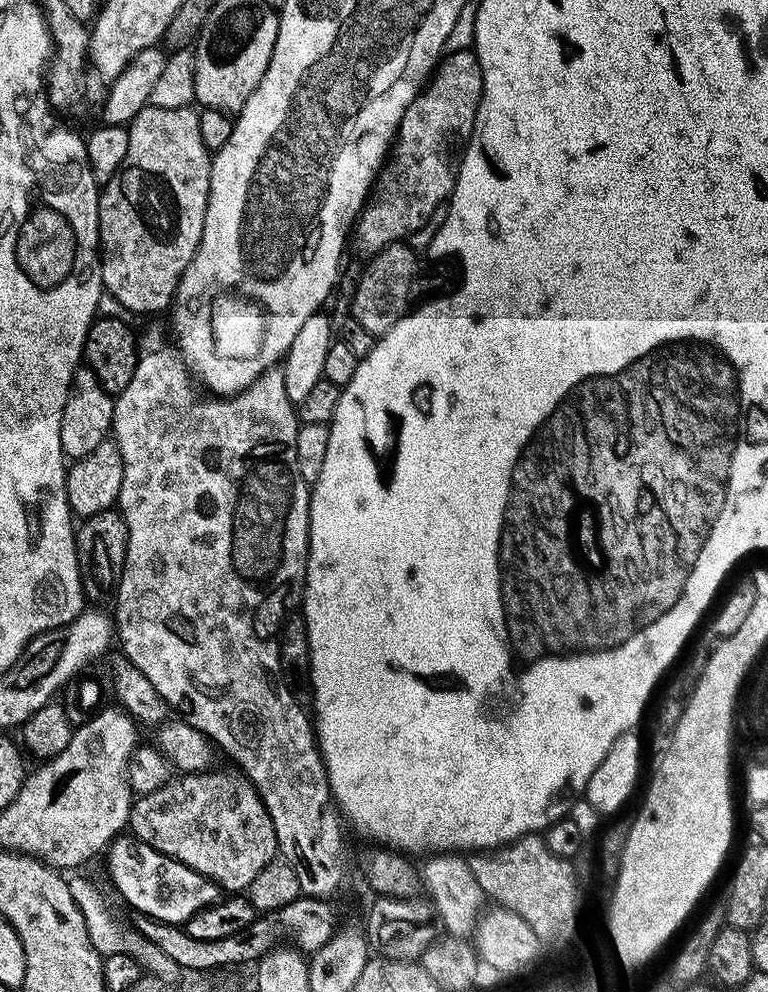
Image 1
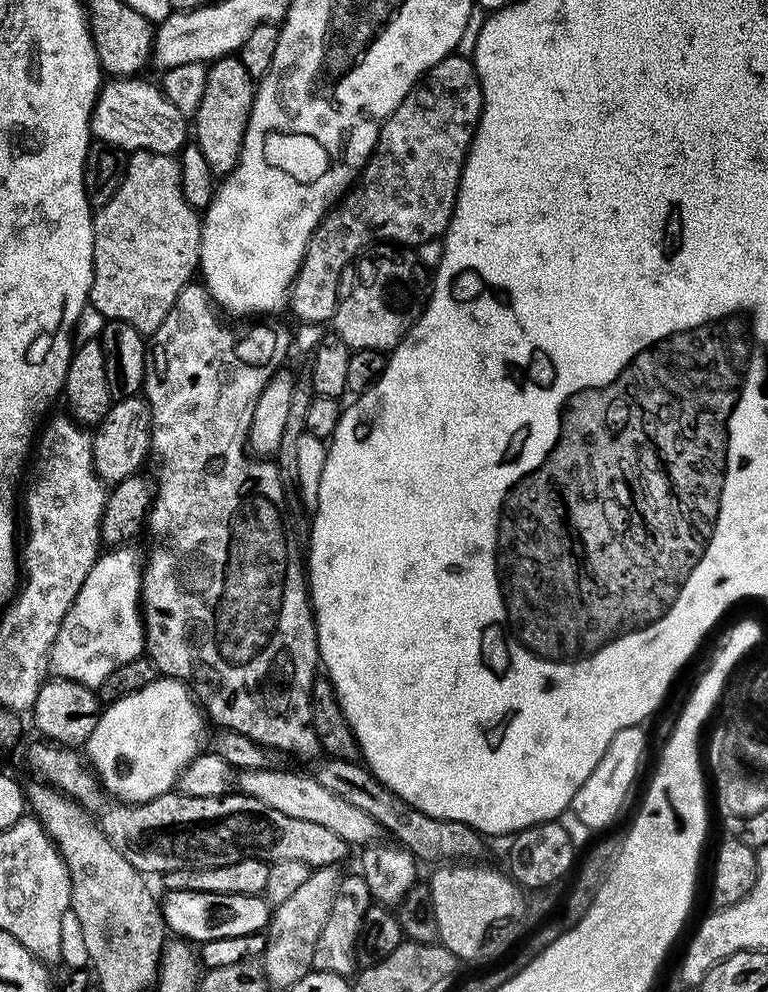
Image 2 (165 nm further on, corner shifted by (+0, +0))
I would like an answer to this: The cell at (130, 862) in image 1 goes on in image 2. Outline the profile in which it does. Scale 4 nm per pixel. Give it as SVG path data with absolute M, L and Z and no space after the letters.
M180 888L162 896L164 922L169 933L189 942L203 942L214 938L238 938L246 934L264 932L272 919L273 905L263 895L242 894L238 890L220 892L195 892Z

